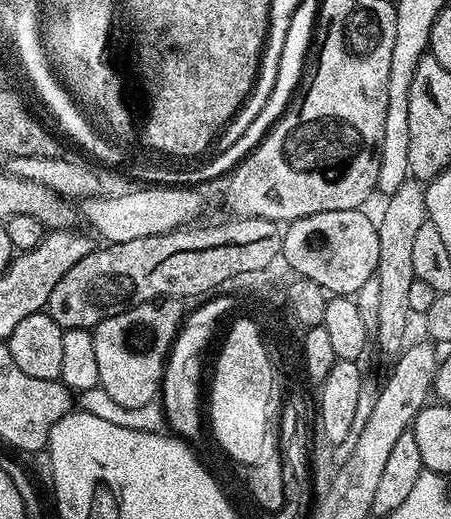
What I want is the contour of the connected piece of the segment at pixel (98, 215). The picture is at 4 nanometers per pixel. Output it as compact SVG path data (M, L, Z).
M136 186L130 194L122 194L122 198L98 198L90 196L81 199L78 212L88 219L96 228L104 242L121 244L134 238L161 236L167 232L175 232L191 225L204 212L204 196L196 186Z

